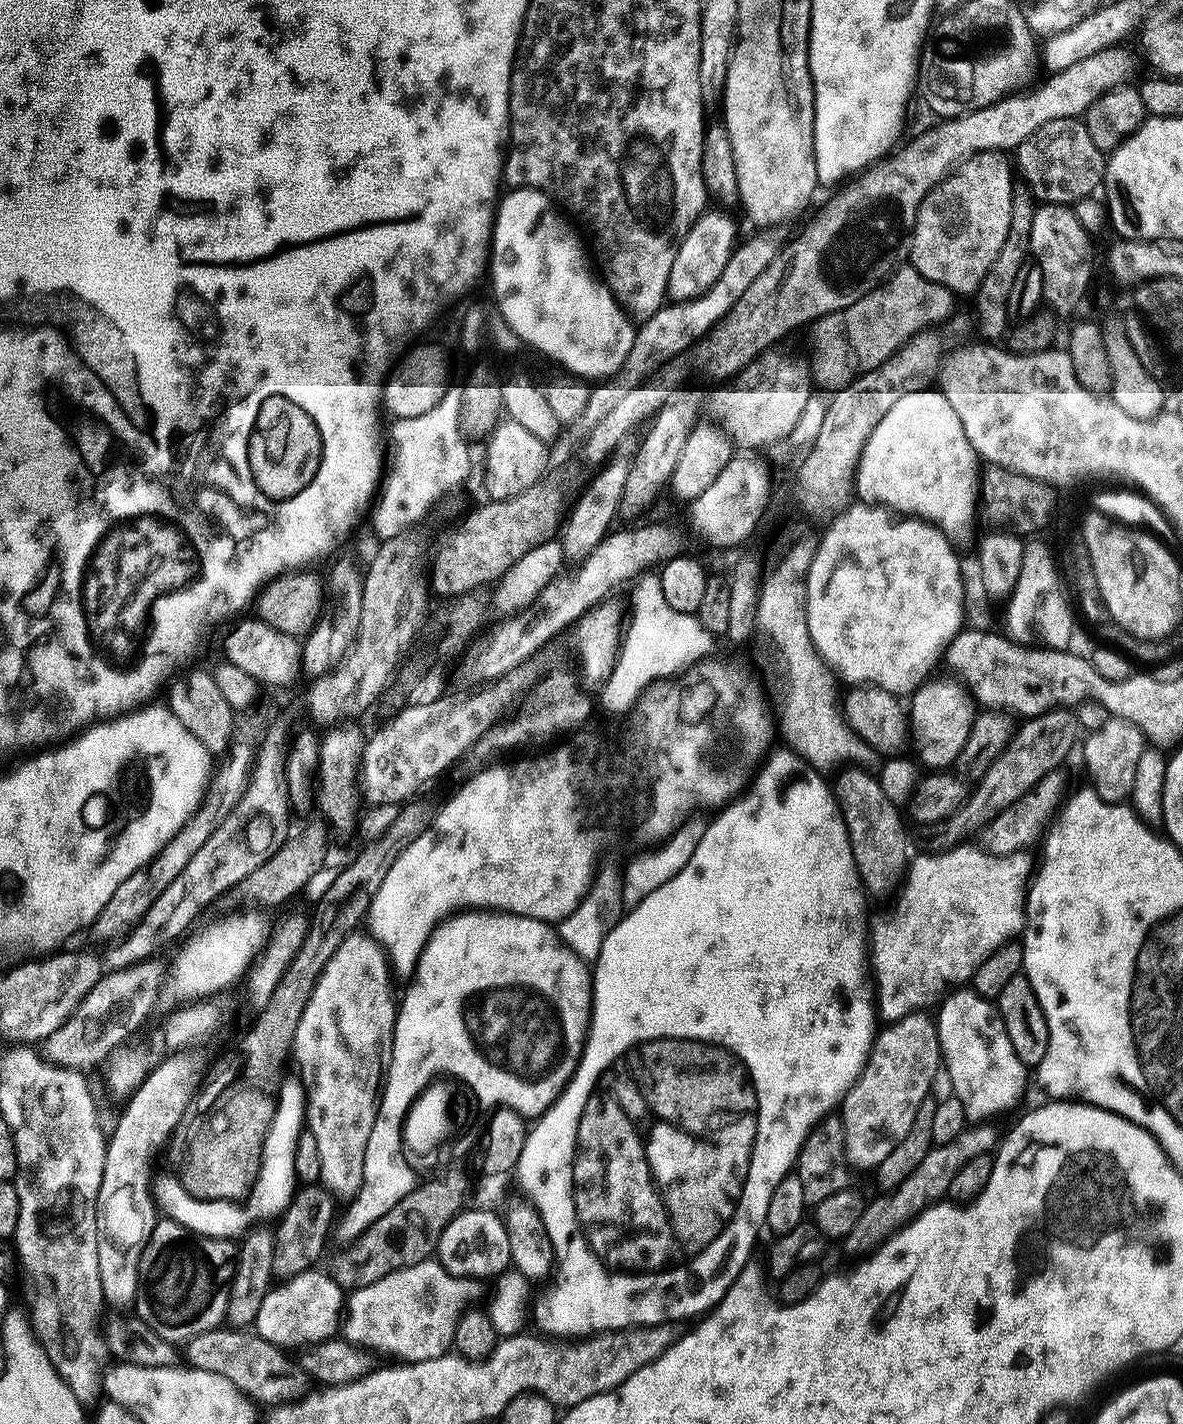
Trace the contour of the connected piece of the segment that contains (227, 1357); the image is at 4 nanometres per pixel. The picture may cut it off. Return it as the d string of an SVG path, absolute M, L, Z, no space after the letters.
M223 1327L200 1332L189 1342L187 1363L191 1367L210 1370L214 1374L222 1374L222 1378L230 1378L230 1382L234 1382L234 1386L238 1386L238 1390L257 1405L279 1406L300 1399L301 1369L296 1366L288 1368L282 1357L275 1356L277 1345L259 1339L255 1331Z

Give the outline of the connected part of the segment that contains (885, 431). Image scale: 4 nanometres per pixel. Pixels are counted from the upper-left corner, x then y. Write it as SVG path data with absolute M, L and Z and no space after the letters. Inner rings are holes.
M939 390L907 392L898 398L886 410L886 418L874 426L856 467L857 501L927 520L957 545L972 536L981 492L981 461L954 414L954 406Z

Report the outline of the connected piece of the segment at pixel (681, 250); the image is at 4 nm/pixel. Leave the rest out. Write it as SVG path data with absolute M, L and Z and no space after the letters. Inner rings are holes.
M705 211L692 227L680 237L674 254L674 266L670 266L666 296L669 301L688 301L698 299L722 274L727 260L731 258L736 239L736 224L727 216L727 211Z

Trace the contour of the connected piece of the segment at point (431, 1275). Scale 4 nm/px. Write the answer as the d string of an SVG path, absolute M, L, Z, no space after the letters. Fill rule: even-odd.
M429 1258L405 1268L387 1272L369 1284L360 1284L356 1292L347 1297L346 1315L342 1320L342 1336L349 1344L359 1344L377 1353L390 1352L400 1362L434 1359L453 1347L456 1324L467 1309L471 1309L484 1288L479 1279L471 1276L452 1276L440 1265L440 1261Z

